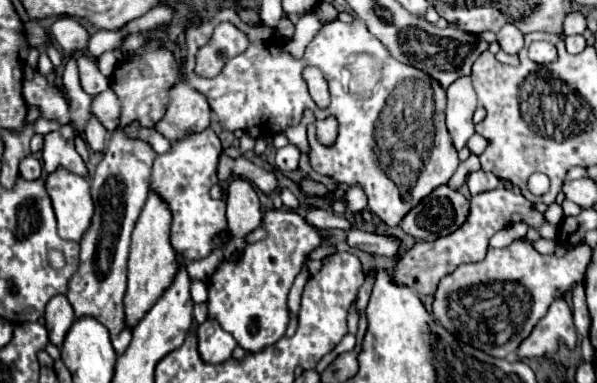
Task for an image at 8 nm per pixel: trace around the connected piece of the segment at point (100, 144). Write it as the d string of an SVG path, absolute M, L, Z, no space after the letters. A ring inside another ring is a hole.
M90 117L86 129L84 129L84 139L94 153L102 153L106 147L106 135L108 131L102 127L102 123L96 117Z

